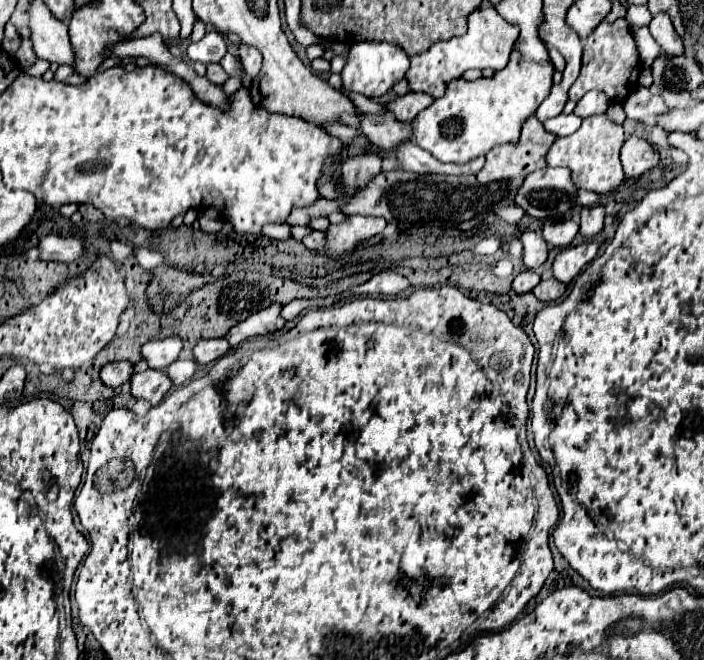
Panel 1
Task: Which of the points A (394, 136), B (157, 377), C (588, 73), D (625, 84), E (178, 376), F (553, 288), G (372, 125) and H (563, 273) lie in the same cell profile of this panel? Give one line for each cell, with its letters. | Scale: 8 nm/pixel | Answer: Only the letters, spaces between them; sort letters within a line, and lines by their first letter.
A G
B
C D
E
F
H

